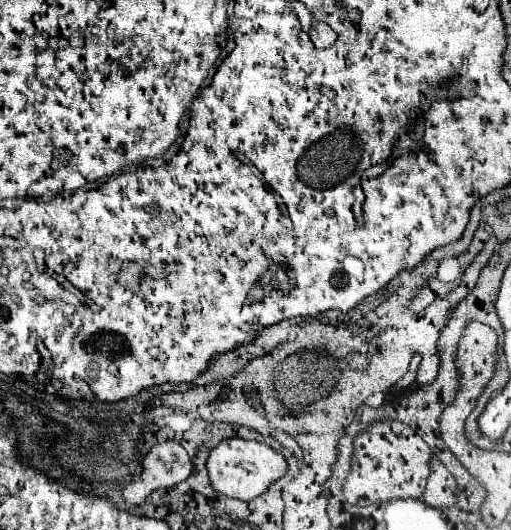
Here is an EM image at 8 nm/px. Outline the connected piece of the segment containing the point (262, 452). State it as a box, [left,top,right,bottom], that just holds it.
[207,438,287,502]

